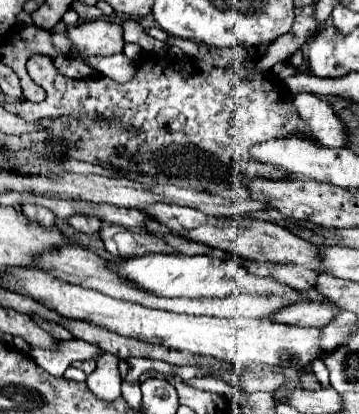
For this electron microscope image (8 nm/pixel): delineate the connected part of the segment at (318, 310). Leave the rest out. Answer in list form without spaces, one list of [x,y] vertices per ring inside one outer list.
[[[296,303],[294,307],[280,309],[274,319],[298,327],[324,327],[338,311],[338,307],[326,307],[326,303]]]

